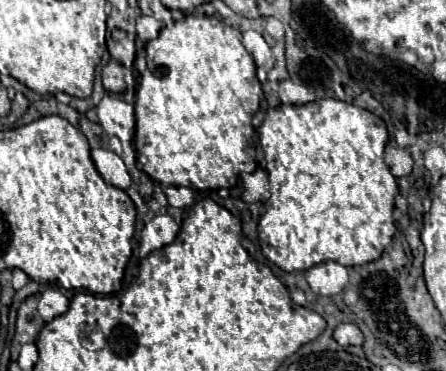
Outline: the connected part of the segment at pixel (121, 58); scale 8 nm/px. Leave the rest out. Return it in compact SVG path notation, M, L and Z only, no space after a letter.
M114 30L110 34L110 40L108 40L108 52L114 60L118 60L122 66L126 68L132 68L132 62L135 60L136 46L135 42L132 42L126 32L122 30Z

